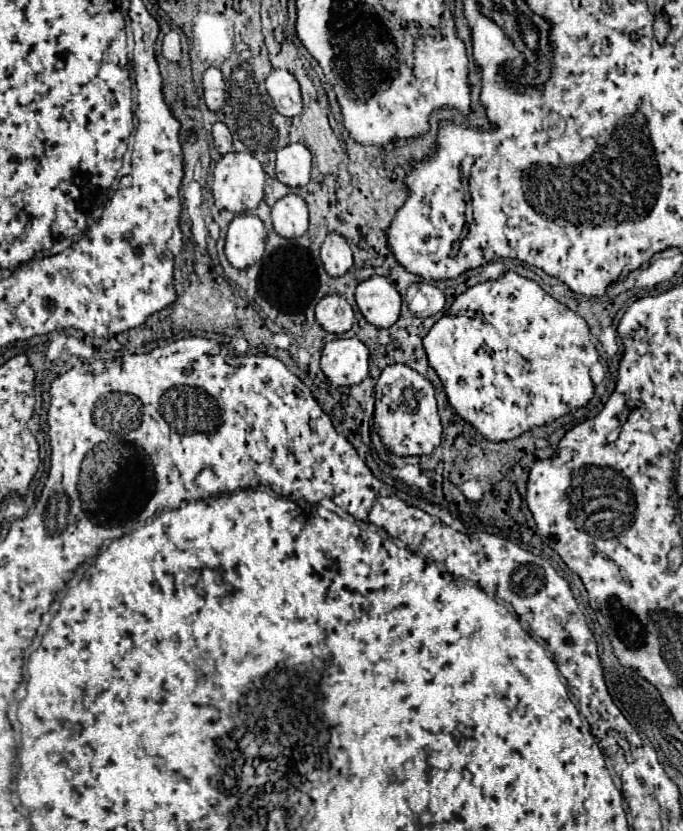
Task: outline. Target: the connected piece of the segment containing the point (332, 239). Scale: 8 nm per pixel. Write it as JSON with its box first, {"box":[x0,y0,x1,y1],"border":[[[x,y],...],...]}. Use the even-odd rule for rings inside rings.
{"box":[321,232,353,276],"border":[[[329,232],[321,246],[321,260],[329,276],[343,276],[353,266],[353,250],[341,234]]]}

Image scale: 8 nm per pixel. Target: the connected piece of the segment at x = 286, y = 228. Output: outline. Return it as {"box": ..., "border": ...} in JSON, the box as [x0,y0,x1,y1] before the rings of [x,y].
{"box":[273,194,309,238],"border":[[[287,194],[273,206],[273,228],[283,238],[299,238],[307,232],[309,210],[299,194]]]}

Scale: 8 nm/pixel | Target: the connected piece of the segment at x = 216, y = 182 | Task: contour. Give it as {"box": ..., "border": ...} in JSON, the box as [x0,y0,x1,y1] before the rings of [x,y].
{"box":[211,152,265,214],"border":[[[229,152],[229,154],[221,156],[221,160],[213,168],[211,190],[213,190],[213,198],[215,198],[217,208],[231,210],[235,214],[243,212],[243,210],[251,210],[263,198],[263,190],[265,190],[263,166],[259,164],[259,160],[251,152]]]}

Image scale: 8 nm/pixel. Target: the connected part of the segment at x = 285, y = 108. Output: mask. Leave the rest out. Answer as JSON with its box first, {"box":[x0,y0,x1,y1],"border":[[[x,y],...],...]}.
{"box":[267,70,301,116],"border":[[[273,70],[267,78],[267,92],[273,98],[275,110],[283,116],[301,114],[301,90],[297,78],[289,70]]]}

